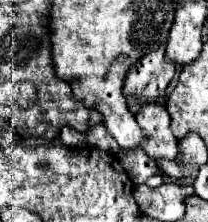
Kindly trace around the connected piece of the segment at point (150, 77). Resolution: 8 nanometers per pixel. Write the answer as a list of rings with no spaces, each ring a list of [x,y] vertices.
[[[160,44],[158,50],[144,54],[136,64],[134,72],[128,72],[124,82],[124,96],[128,98],[128,108],[136,114],[142,108],[142,102],[130,100],[130,96],[138,98],[156,98],[164,96],[168,82],[174,78],[174,62],[166,58],[166,44]]]

